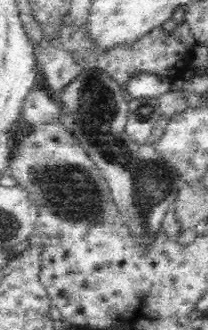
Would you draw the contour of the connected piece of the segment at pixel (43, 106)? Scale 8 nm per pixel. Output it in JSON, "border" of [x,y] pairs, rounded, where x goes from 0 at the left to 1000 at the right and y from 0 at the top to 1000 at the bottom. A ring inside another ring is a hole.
{"border":[[[178,242],[101,303],[87,355],[120,373],[226,370],[284,355],[288,333]]]}

